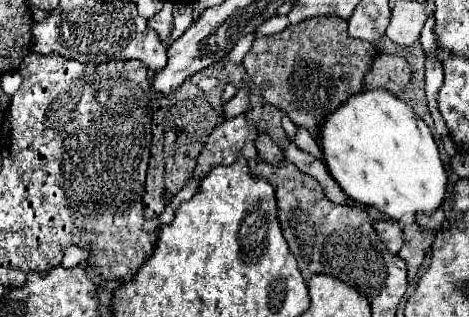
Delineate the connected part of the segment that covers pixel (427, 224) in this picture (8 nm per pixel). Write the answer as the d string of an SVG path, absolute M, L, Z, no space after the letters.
M439 208L430 217L424 216L422 214L417 214L416 220L422 231L428 232L431 230L439 229L445 221L445 215L443 209Z

